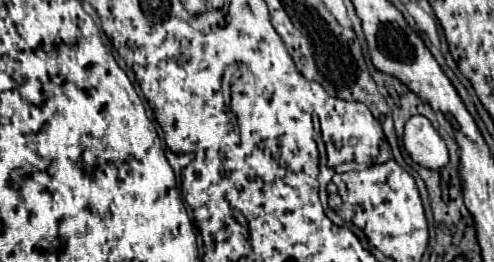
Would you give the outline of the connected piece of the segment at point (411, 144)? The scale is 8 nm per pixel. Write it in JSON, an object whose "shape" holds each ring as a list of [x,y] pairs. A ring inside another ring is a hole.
{"shape":[[[415,115],[405,123],[403,145],[411,159],[427,169],[441,169],[449,163],[445,141],[423,115]]]}

